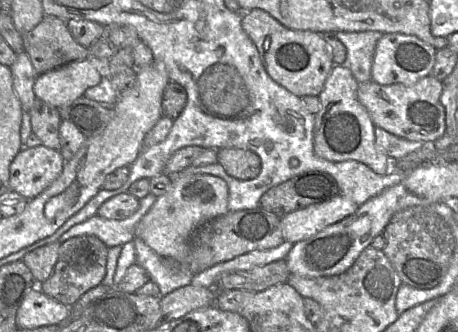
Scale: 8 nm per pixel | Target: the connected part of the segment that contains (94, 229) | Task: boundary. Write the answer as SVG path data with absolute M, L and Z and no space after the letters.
M149 193L140 199L138 210L123 220L110 220L96 214L84 222L72 226L57 241L64 243L72 237L93 235L98 237L108 248L123 246L134 240L137 224L150 210L156 199L156 196Z

